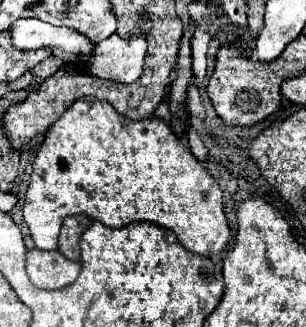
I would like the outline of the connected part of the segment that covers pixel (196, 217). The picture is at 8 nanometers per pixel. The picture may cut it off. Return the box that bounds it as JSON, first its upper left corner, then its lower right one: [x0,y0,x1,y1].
[23,97,231,257]

